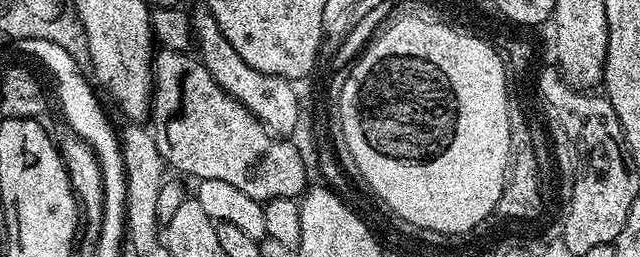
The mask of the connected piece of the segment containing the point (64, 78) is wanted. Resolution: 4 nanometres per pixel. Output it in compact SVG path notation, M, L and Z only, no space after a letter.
M30 37L27 47L30 51L41 55L53 71L57 72L58 81L61 83L62 103L65 104L61 118L70 126L69 130L90 146L91 151L97 155L98 166L102 169L102 191L110 191L110 215L118 215L118 207L126 207L126 198L122 196L122 183L126 180L126 171L122 168L122 149L119 136L110 128L110 123L106 120L97 97L94 96L95 88L91 80L89 78L86 80L82 76L77 61L60 44L53 43L50 39Z

